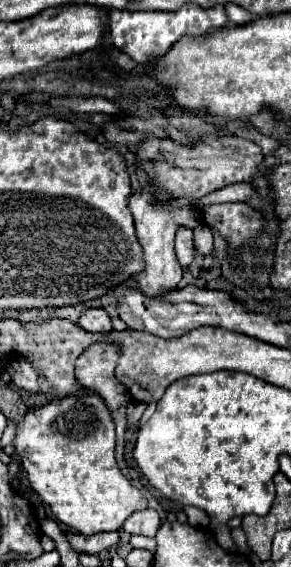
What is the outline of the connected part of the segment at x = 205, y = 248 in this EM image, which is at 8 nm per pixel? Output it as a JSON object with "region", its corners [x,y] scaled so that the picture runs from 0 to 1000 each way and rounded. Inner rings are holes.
{"region":[[[680,397],[667,404],[667,439],[701,453],[729,446],[729,407],[722,407],[722,400]]]}

